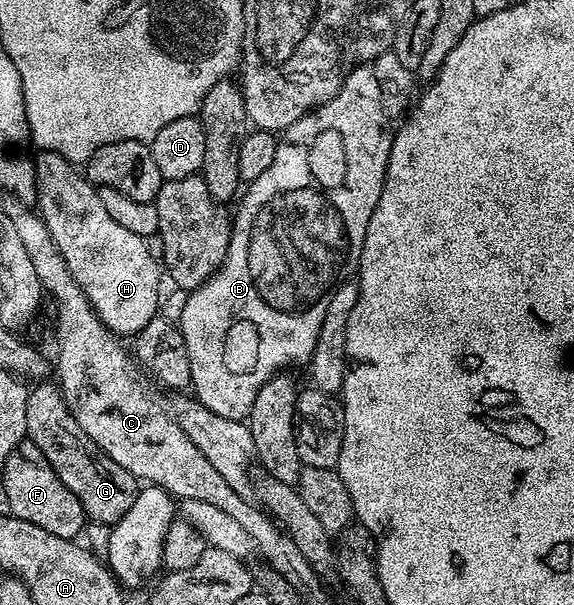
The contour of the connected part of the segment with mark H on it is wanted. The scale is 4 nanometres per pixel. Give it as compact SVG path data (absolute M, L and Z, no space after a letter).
M51 150L41 151L38 155L40 156L35 159L35 195L36 201L38 200L36 206L54 244L62 252L70 273L76 278L90 305L105 325L119 336L137 335L159 311L160 274L162 275L159 261L148 250L145 237L125 229L120 222L112 218L112 214L108 213L100 199L98 188L91 185L71 161Z

